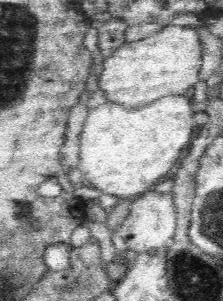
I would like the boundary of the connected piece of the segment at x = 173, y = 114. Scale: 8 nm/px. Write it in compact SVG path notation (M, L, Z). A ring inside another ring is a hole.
M169 94L153 101L151 105L145 105L139 111L125 111L123 105L115 102L91 109L79 143L81 165L78 169L85 175L85 182L103 194L116 195L127 200L151 190L155 181L176 171L182 155L181 149L189 148L195 129L193 113L195 111L191 107L191 99L185 97L185 94Z

